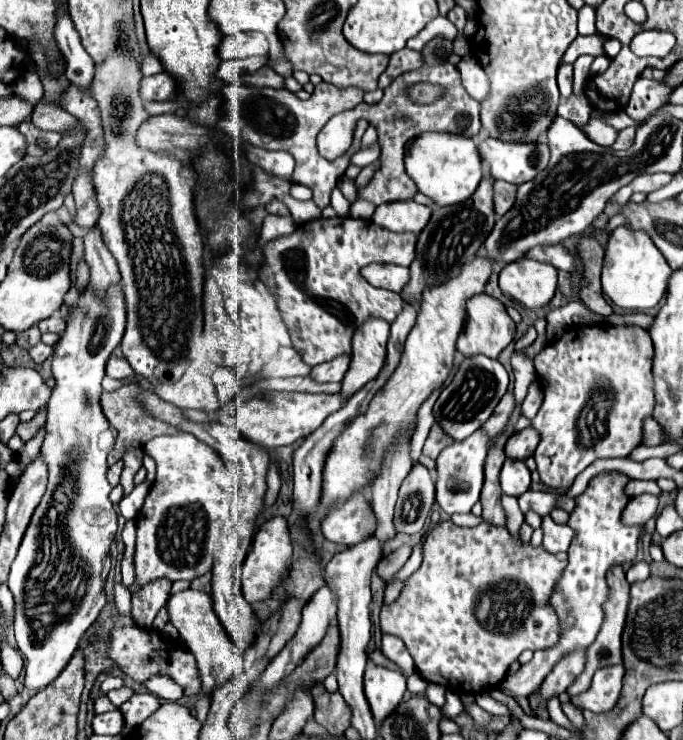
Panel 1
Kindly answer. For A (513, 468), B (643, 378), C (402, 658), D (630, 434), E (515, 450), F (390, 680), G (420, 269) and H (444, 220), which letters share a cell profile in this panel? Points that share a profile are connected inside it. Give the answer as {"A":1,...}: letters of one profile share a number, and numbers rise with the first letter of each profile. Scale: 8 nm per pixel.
{"A":1,"B":2,"C":3,"D":2,"E":4,"F":5,"G":6,"H":6}

